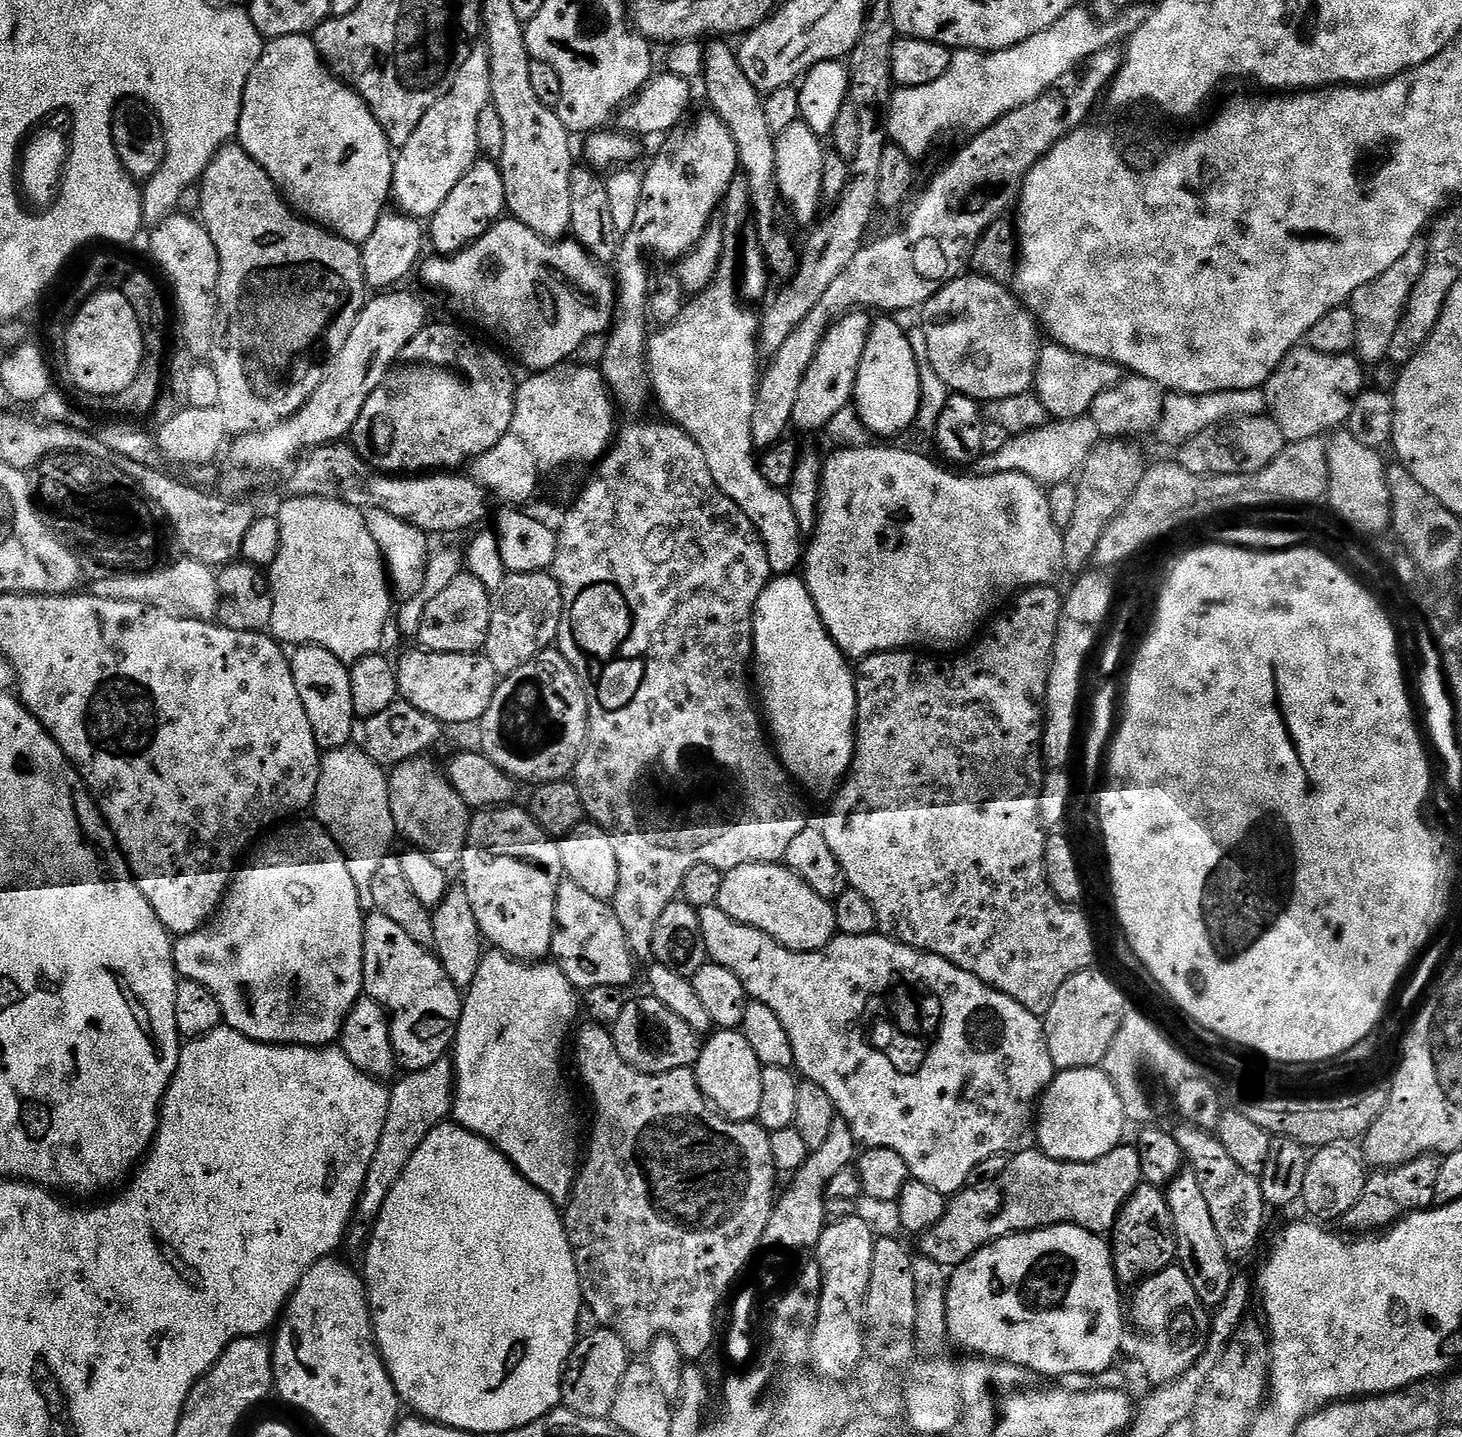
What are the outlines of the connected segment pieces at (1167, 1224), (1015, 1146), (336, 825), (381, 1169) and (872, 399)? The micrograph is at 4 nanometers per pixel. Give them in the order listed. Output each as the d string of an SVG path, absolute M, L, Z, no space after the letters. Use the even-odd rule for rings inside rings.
M1141 1183L1138 1190L1126 1202L1126 1206L1116 1219L1116 1225L1110 1233L1110 1247L1112 1249L1112 1265L1116 1271L1117 1281L1121 1285L1135 1285L1146 1276L1153 1276L1163 1268L1173 1267L1176 1260L1176 1231L1174 1230L1174 1214L1170 1214L1167 1195L1152 1184Z
M718 906L701 908L699 913L709 961L718 966L726 966L726 970L738 974L738 982L742 982L749 997L774 1010L774 1015L778 1022L782 1022L790 1038L790 1046L794 1046L795 1071L804 1080L814 1082L814 1086L822 1086L822 1090L830 1094L830 1102L834 1102L839 1119L848 1123L864 1148L885 1148L902 1154L911 1179L926 1182L926 1186L934 1186L934 1190L938 1190L945 1198L951 1198L967 1185L970 1170L974 1170L978 1162L990 1158L990 1154L1027 1152L1036 1144L1034 1117L1038 1111L1038 1101L1058 1070L1050 1058L1041 1017L1026 1010L1026 1006L1014 1002L1014 998L1006 994L994 991L977 976L954 966L949 960L943 960L933 952L920 952L909 944L901 944L899 940L883 934L837 935L819 952L795 952L779 944L770 934L730 918L730 914Z
M360 746L333 748L325 751L320 761L320 777L314 801L314 809L316 808L314 819L328 831L332 841L348 859L350 878L354 878L354 886L358 886L360 907L365 910L374 909L374 893L371 887L374 882L374 874L378 871L382 858L386 858L393 851L392 839L397 839L398 836L394 826L394 814L390 814L388 777L389 773L385 769L379 768Z
M451 1059L439 1060L434 1062L434 1066L426 1066L422 1070L408 1072L404 1074L404 1077L402 1076L395 1081L396 1085L391 1085L388 1093L388 1113L382 1130L382 1138L378 1138L378 1150L374 1150L374 1158L366 1174L360 1201L356 1204L355 1223L349 1227L346 1237L347 1247L356 1248L360 1243L361 1247L369 1239L369 1229L363 1228L360 1224L365 1224L365 1226L375 1224L376 1215L382 1210L386 1198L390 1198L390 1190L394 1190L398 1178L402 1178L406 1166L410 1166L410 1158L414 1150L422 1146L430 1130L434 1130L452 1116L456 1070Z
M896 318L875 321L858 366L854 407L873 437L900 436L920 412L920 364L916 352Z

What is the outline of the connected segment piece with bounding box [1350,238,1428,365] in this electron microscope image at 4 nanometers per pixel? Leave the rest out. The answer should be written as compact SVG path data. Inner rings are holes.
M1427 239L1410 242L1410 250L1406 250L1406 254L1402 254L1402 258L1398 258L1398 262L1394 262L1394 266L1386 270L1386 274L1378 274L1374 282L1366 282L1366 286L1358 286L1358 290L1354 290L1350 307L1354 314L1354 322L1358 322L1355 355L1365 365L1376 364L1380 359L1383 361L1387 357L1394 330L1398 330L1398 322L1402 322L1402 314L1406 310L1406 302L1410 298L1414 282L1422 278L1427 253Z

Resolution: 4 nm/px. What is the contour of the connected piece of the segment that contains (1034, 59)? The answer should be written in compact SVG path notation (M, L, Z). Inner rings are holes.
M1138 2L1120 13L1115 20L1100 20L1087 7L1081 6L1072 8L1061 20L1054 22L1054 26L1046 26L1042 34L1034 34L1034 38L1026 38L1026 42L1013 48L997 52L976 52L973 48L953 51L950 66L946 74L942 74L942 78L926 82L926 86L897 87L893 91L892 102L888 106L888 139L906 150L912 160L923 161L923 156L935 146L936 139L943 132L975 134L998 122L998 118L1002 118L1010 110L1018 110L1018 106L1034 102L1034 98L1046 94L1046 90L1050 90L1050 86L1054 86L1054 82L1058 82L1062 74L1070 74L1083 60L1090 58L1090 54L1098 54L1098 50L1114 48L1127 41L1129 36L1140 29L1142 22L1146 22L1152 9L1151 3Z

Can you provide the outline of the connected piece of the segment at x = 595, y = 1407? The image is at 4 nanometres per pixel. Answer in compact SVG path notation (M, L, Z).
M598 1326L593 1332L581 1335L564 1368L560 1391L563 1407L582 1418L608 1420L614 1410L614 1398L618 1398L618 1386L622 1386L622 1374L626 1374L629 1363L628 1347L617 1332Z

